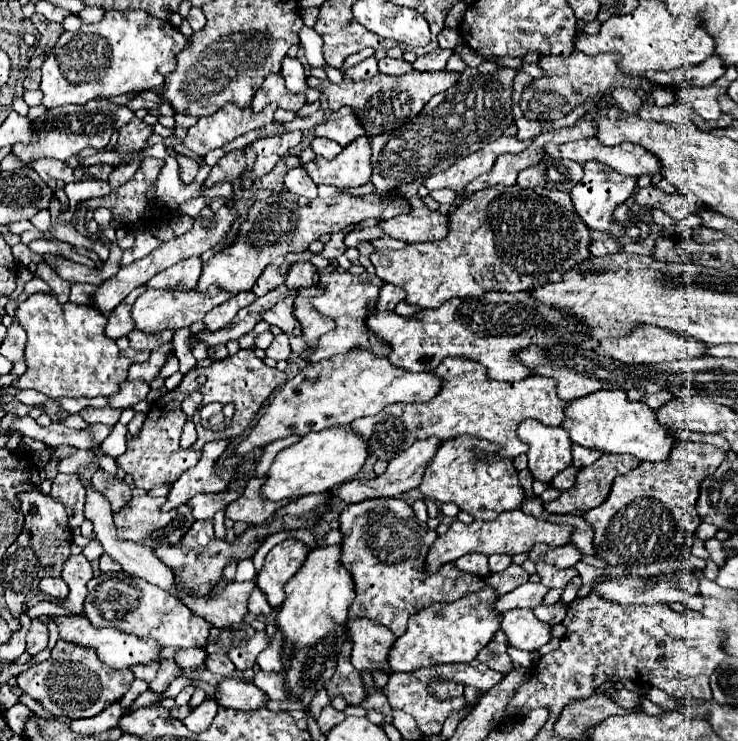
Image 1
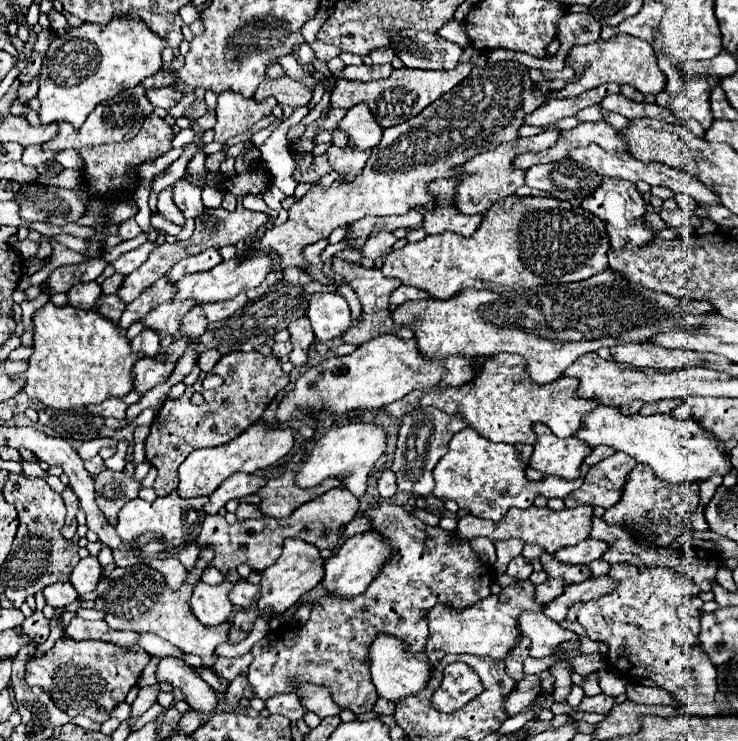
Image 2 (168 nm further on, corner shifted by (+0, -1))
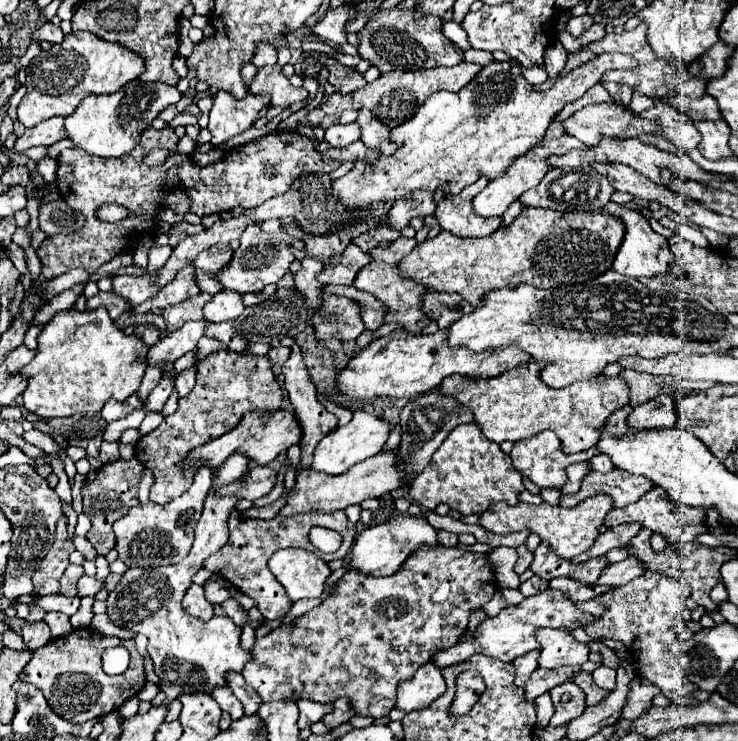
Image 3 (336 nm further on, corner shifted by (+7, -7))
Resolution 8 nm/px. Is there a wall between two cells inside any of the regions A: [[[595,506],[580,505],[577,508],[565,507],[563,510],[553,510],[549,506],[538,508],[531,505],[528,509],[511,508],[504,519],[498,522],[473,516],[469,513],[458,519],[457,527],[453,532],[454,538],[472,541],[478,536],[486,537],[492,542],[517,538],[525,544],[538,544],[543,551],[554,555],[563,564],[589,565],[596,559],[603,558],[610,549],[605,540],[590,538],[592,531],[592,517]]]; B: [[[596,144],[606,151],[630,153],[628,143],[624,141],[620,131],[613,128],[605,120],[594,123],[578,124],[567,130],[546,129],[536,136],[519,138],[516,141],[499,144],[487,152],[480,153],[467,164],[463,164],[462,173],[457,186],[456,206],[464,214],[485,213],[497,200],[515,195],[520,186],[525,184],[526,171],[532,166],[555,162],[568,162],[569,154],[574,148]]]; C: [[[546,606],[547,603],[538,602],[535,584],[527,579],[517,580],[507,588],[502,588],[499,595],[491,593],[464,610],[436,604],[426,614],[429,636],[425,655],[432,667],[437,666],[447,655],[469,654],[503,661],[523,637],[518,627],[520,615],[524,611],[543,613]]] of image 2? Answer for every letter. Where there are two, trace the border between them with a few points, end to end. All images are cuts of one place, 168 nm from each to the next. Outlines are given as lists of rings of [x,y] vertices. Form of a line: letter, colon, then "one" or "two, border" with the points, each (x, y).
A: two, border (589, 537), (574, 545), (561, 547), (552, 554)
B: two, border (558, 130), (559, 137), (549, 147), (520, 153), (512, 161), (515, 167), (525, 171)
C: one

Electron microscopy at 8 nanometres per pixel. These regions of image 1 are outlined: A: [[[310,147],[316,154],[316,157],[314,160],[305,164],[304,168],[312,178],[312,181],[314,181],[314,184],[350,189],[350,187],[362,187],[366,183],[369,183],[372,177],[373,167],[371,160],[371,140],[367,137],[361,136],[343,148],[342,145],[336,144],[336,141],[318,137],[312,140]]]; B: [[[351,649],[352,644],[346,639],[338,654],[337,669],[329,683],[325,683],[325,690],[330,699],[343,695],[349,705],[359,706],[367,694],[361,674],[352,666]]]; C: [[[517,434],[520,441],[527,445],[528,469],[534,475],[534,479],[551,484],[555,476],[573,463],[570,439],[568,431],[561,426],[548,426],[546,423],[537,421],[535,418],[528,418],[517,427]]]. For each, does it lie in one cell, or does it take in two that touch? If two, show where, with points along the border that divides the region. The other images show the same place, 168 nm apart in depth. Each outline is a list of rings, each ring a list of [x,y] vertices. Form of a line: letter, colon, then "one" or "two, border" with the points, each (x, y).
A: two, border (343, 148), (336, 156), (330, 159), (316, 156)
B: one
C: one

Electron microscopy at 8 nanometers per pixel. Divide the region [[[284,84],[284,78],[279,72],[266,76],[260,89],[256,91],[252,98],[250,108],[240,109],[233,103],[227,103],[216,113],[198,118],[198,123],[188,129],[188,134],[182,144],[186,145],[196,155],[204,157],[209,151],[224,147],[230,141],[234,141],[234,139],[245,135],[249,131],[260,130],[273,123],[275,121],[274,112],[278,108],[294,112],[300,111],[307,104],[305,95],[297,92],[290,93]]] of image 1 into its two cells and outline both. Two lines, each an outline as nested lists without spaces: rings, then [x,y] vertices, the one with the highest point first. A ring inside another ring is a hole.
[[[279,72],[266,76],[260,89],[252,98],[250,108],[255,112],[261,112],[269,103],[275,103],[280,109],[300,111],[307,104],[305,95],[297,92],[290,93],[284,84],[284,78]]]
[[[227,103],[216,113],[198,118],[198,123],[188,129],[182,144],[204,157],[209,151],[224,147],[249,131],[260,130],[273,123],[277,109],[275,103],[269,103],[261,112],[252,108],[240,109],[233,103]]]

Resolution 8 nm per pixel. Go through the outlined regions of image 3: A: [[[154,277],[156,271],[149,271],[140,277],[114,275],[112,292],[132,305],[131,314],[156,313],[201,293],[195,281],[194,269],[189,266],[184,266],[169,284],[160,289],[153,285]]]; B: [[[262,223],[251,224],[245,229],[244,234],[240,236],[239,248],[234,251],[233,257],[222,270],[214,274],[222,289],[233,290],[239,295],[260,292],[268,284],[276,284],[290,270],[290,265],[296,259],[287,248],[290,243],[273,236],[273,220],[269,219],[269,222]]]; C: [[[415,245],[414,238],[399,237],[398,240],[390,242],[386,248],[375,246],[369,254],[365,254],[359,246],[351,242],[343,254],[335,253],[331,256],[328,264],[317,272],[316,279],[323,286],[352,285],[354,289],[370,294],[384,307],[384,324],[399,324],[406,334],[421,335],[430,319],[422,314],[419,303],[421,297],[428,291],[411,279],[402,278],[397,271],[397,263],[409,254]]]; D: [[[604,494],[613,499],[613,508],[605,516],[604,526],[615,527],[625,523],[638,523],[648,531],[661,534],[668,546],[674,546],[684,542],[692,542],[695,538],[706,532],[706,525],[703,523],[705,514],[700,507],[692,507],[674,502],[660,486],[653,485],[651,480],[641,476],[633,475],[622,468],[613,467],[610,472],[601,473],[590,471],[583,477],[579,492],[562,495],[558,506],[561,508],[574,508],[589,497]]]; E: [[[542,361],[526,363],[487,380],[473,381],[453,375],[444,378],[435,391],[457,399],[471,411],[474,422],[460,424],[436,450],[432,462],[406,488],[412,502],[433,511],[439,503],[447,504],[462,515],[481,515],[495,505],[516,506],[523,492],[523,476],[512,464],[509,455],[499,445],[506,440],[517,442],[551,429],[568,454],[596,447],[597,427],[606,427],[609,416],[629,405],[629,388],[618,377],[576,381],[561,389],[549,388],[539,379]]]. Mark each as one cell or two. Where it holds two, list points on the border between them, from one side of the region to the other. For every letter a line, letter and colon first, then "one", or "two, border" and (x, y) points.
A: two, border (159, 289), (152, 296), (132, 308)
B: one
C: two, border (368, 254), (368, 262), (354, 276), (352, 284)
D: two, border (653, 485), (632, 503), (628, 503), (623, 507), (613, 507)
E: two, border (474, 422), (486, 437), (499, 444)

